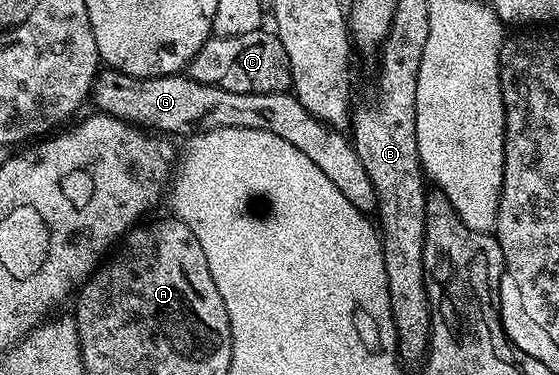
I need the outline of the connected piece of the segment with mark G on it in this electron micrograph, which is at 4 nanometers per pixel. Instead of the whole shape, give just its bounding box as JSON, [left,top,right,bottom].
[90,68,379,216]

